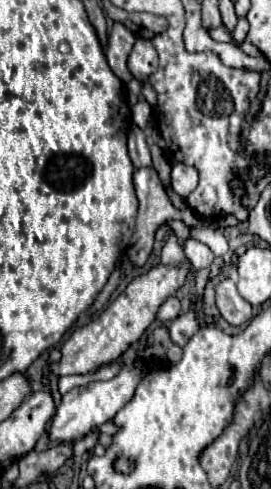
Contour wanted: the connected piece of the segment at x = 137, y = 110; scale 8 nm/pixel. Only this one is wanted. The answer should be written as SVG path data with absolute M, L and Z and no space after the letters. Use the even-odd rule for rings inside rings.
M141 99L132 107L132 120L138 127L144 129L152 112L153 108L144 99Z

